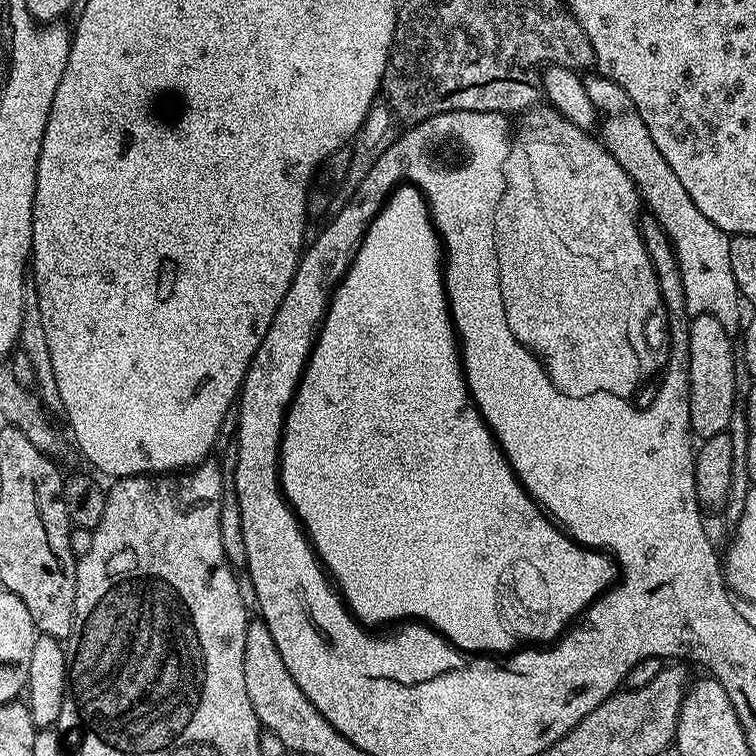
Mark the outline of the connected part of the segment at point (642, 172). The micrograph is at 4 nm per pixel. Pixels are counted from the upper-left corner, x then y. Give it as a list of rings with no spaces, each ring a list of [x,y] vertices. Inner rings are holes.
[[[599,74],[587,77],[584,88],[596,111],[598,134],[605,153],[611,163],[613,160],[632,179],[629,180],[631,187],[639,192],[643,207],[663,226],[668,241],[672,243],[676,261],[682,270],[686,310],[692,316],[713,315],[730,334],[739,333],[742,328],[742,297],[736,288],[734,270],[730,266],[729,233],[714,226],[714,222],[710,222],[710,218],[706,218],[706,214],[694,206],[694,198],[686,194],[682,182],[674,175],[674,170],[670,170],[658,146],[654,146],[654,138],[650,138],[650,130],[646,130],[642,114],[638,114],[634,102],[630,102],[630,94],[626,94],[622,86],[612,80],[605,80]]]

